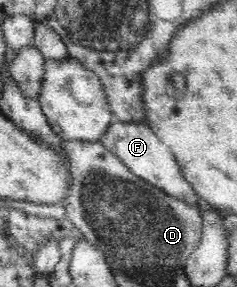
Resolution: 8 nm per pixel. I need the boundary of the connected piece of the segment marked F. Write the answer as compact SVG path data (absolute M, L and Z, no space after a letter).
M113 120L109 123L105 133L101 135L100 142L107 152L115 155L131 172L145 179L151 185L155 185L181 200L193 202L195 206L203 206L202 200L196 194L193 186L181 175L181 169L175 161L173 153L146 123L131 124Z

